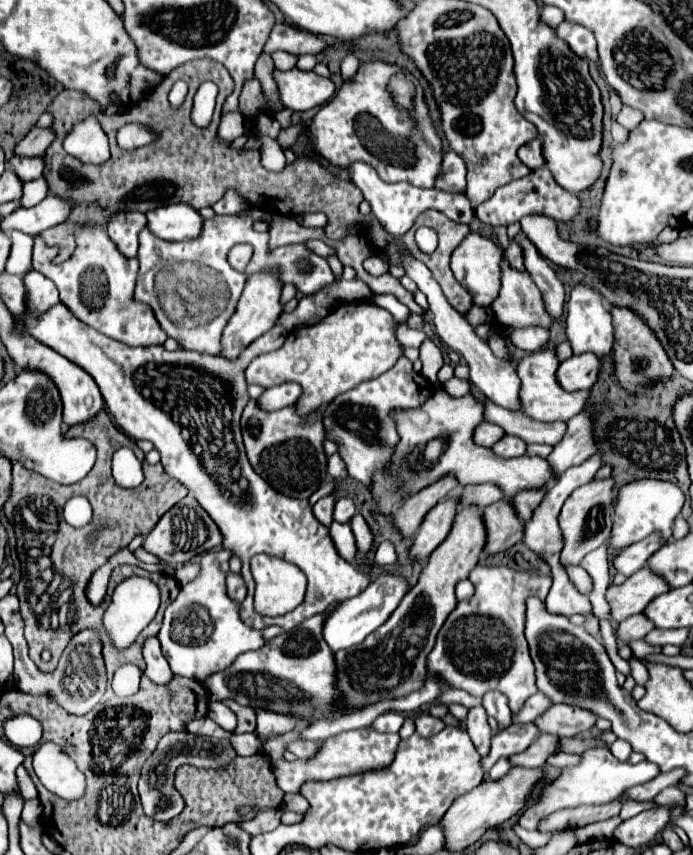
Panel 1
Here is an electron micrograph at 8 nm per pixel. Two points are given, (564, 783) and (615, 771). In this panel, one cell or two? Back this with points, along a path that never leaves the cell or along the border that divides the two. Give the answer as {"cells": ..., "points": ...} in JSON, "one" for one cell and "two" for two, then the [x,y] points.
{"cells":"one","points":[[590,784]]}

